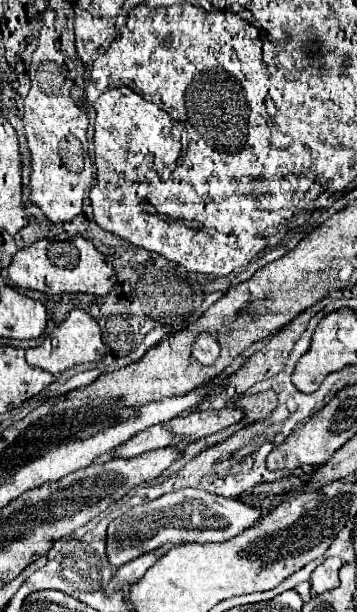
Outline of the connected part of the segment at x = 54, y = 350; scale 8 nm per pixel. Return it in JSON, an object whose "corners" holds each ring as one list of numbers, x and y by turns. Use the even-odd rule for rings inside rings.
{"corners":[[72,309,68,313,68,317,58,327,52,329,52,333,44,339,42,345,26,349,26,361,28,361,28,365,34,365,44,371,50,371,52,375,58,375,64,369,74,367,78,363,100,361,104,357,104,353,106,353,106,347,102,343,100,327,98,327,96,319,82,309]]}

